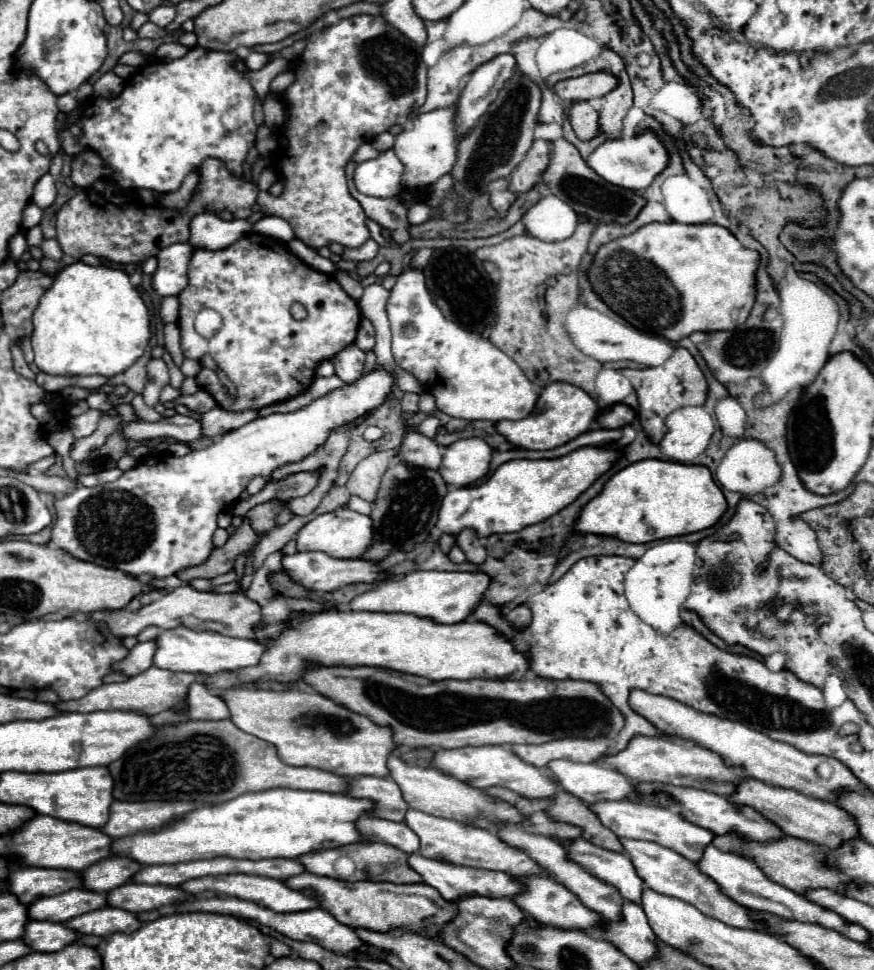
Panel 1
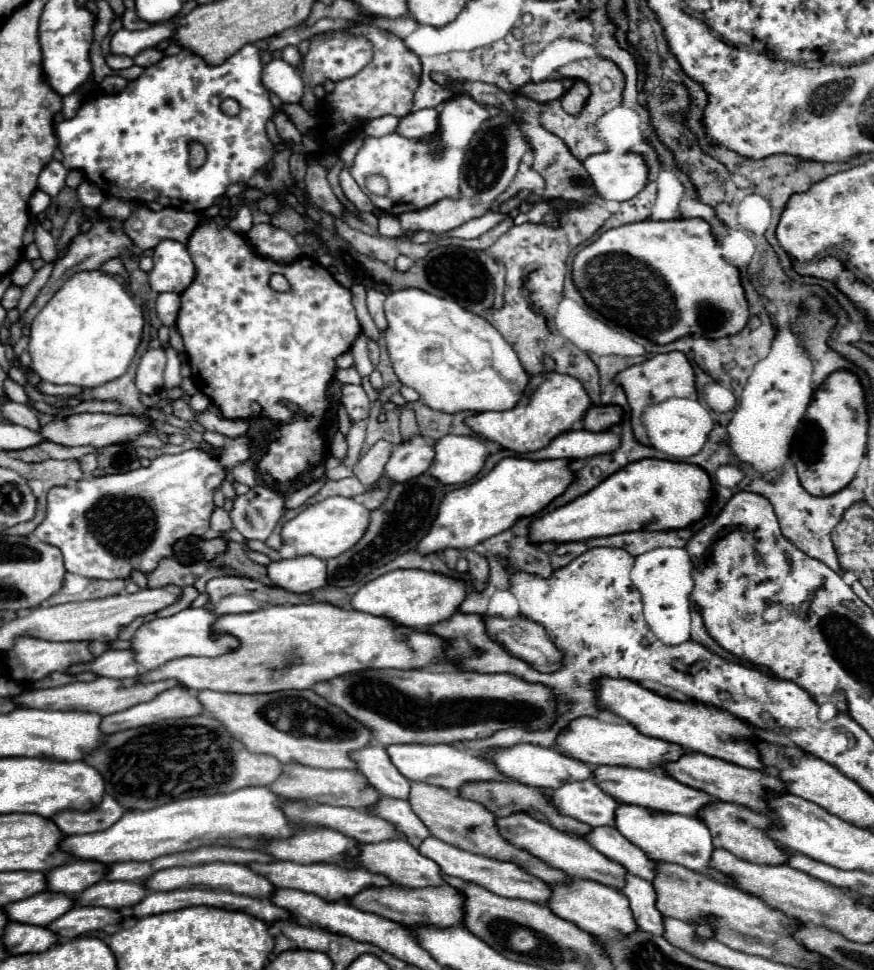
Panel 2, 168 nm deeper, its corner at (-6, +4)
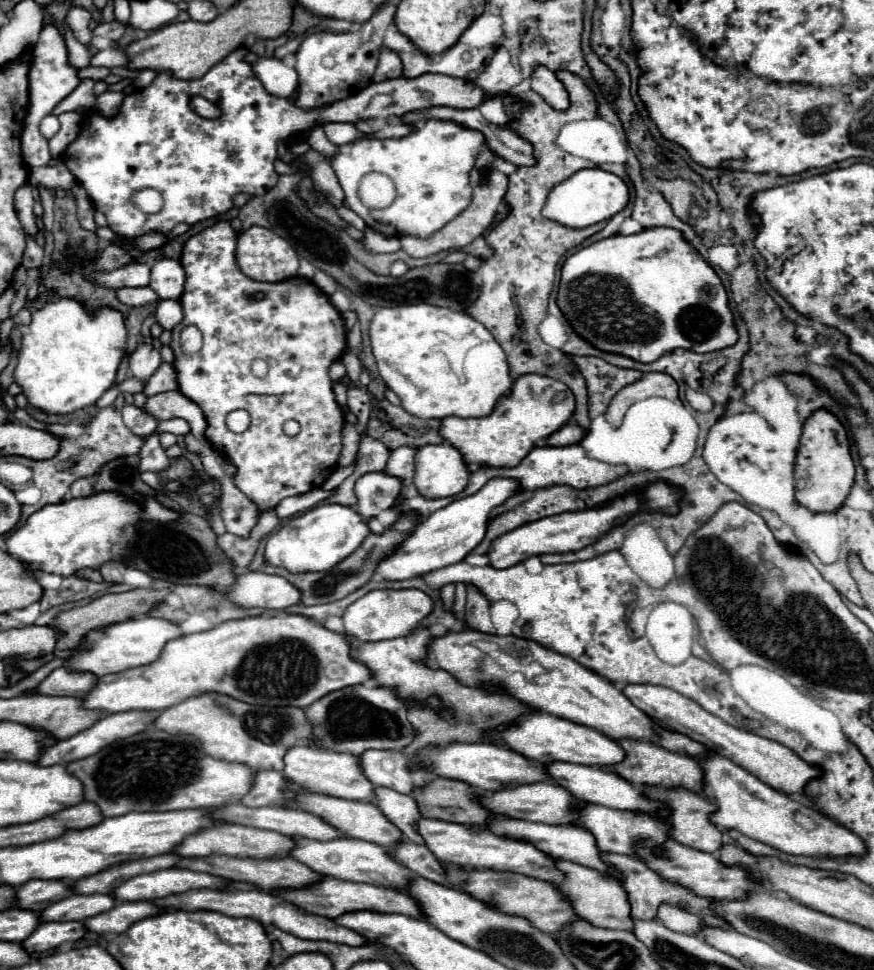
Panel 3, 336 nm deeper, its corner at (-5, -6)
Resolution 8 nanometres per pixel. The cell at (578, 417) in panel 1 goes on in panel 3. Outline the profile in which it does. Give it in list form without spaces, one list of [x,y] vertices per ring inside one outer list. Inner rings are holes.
[[[523,374],[519,376],[511,392],[501,396],[493,412],[485,418],[457,418],[449,416],[441,420],[439,434],[453,448],[463,454],[465,464],[479,464],[489,468],[509,468],[517,466],[537,442],[547,440],[549,434],[559,430],[575,410],[575,396],[559,380],[541,374]],[[557,394],[563,394],[559,402],[553,402]]]

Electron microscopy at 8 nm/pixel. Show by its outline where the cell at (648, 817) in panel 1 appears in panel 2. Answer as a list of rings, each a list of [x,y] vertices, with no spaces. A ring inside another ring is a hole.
[[[594,780],[584,782],[568,782],[558,790],[548,790],[556,808],[582,820],[590,826],[616,826],[616,808],[622,806],[616,798],[608,796]]]

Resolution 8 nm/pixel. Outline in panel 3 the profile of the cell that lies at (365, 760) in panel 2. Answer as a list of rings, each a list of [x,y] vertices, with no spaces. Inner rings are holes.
[[[293,746],[283,756],[285,768],[283,778],[317,794],[347,798],[347,800],[363,800],[371,802],[371,782],[359,774],[359,762],[355,762],[353,754],[335,754],[329,750],[319,750],[315,746]]]

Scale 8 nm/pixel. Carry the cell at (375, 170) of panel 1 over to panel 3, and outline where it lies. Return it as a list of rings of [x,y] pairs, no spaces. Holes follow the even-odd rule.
[[[427,120],[423,128],[415,126],[411,134],[403,138],[371,138],[347,144],[331,158],[335,176],[345,192],[343,206],[351,208],[367,222],[369,228],[383,236],[429,238],[469,206],[469,172],[483,148],[483,142],[483,134],[475,130],[463,130],[463,126],[455,122]],[[369,172],[381,172],[395,182],[397,198],[391,206],[383,210],[369,210],[359,200],[359,180]]]

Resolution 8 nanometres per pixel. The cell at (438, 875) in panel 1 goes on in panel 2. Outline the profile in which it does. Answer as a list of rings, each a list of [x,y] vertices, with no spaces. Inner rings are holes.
[[[404,838],[388,840],[388,842],[378,842],[378,844],[362,844],[360,846],[358,862],[360,862],[360,866],[368,868],[370,872],[388,876],[398,886],[406,886],[406,888],[430,888],[430,886],[444,886],[446,884],[444,878],[442,878],[444,874],[442,874],[440,866],[434,860],[422,856]]]

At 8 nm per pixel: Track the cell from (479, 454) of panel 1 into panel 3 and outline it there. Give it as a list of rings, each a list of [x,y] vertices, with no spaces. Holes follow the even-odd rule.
[[[451,444],[421,446],[415,454],[415,488],[423,498],[445,498],[465,490],[469,470]]]

